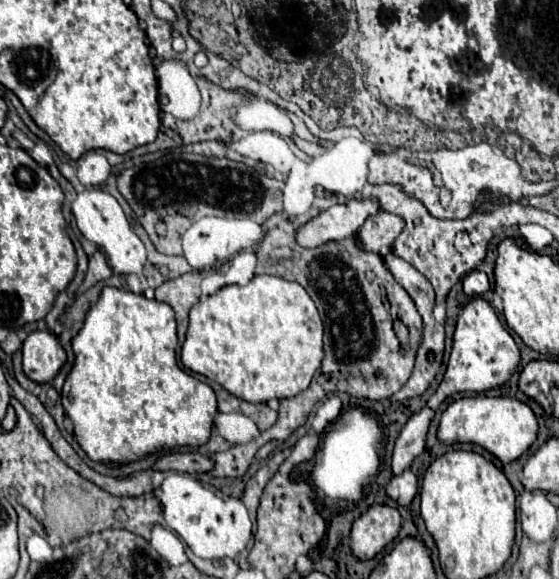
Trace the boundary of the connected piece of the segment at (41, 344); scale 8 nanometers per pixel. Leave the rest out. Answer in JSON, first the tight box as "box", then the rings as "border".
{"box":[22,331,66,383],"border":[[[30,331],[22,345],[22,369],[36,383],[48,383],[60,371],[66,353],[54,333]]]}

